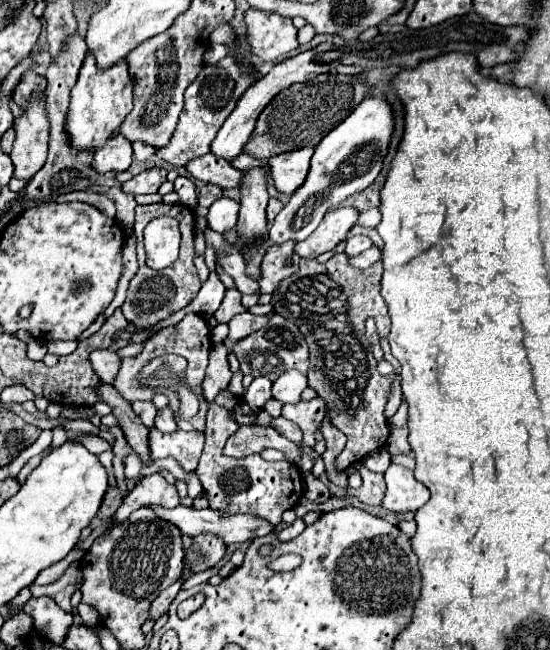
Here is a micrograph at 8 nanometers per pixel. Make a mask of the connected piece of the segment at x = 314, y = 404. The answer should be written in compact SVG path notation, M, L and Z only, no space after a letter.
M316 397L312 401L302 401L300 405L284 405L282 415L290 421L294 421L302 433L304 433L304 445L314 447L318 441L322 441L322 435L316 435L320 429L322 417L324 417L326 401L322 397Z

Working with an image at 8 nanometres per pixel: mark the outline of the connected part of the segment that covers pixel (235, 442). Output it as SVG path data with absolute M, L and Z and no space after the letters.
M240 425L238 431L228 438L224 455L246 457L252 453L260 453L266 447L282 451L290 463L300 461L300 451L292 441L282 437L276 429L260 425Z

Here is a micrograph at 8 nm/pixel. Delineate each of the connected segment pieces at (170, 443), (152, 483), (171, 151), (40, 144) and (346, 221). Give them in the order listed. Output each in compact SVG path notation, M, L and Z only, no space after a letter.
M150 429L150 445L152 445L152 459L172 457L176 459L184 471L194 471L198 467L204 433L202 431L174 431L174 433L160 433L158 429Z
M160 473L148 475L142 479L138 487L130 495L124 497L120 509L116 511L116 521L110 525L106 532L111 531L118 523L124 523L134 509L138 509L144 503L160 505L160 507L178 507L180 505L180 495L174 485L170 485Z
M224 57L224 59L218 61L216 65L204 67L204 69L200 71L200 75L194 79L194 83L190 83L190 87L186 89L186 93L184 93L184 109L182 109L182 113L180 113L180 121L178 121L178 125L176 125L176 131L174 131L174 135L172 135L172 141L170 141L164 149L158 149L158 151L156 151L158 157L164 159L164 161L170 163L170 165L182 167L182 165L186 165L188 161L192 161L192 159L196 159L196 157L200 157L200 155L206 155L206 153L210 151L210 143L214 141L214 137L216 137L216 133L220 131L222 123L224 123L226 117L234 111L238 99L244 95L244 91L246 91L254 81L256 81L254 73L246 71L244 67L240 67L232 57Z
M32 99L24 115L14 119L16 141L10 153L14 163L14 177L30 181L44 165L48 155L48 119L44 113L44 99Z
M336 207L324 221L318 225L318 229L304 241L296 243L296 253L300 257L314 259L324 251L332 251L340 241L346 239L348 231L356 225L360 211L356 207Z

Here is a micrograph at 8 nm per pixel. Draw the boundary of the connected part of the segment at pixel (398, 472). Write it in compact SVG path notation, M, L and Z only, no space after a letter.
M390 465L384 473L386 495L382 507L394 513L416 513L428 499L430 491L416 481L414 473L400 465Z

